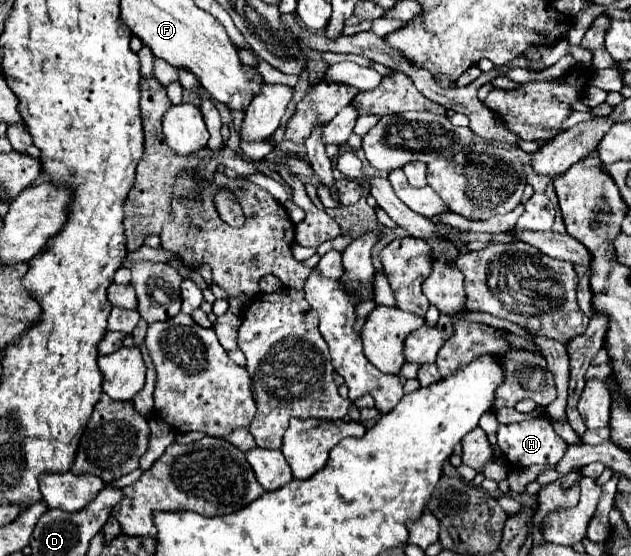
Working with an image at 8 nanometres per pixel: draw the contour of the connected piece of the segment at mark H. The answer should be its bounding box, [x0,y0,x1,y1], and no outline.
[498,419,564,467]

